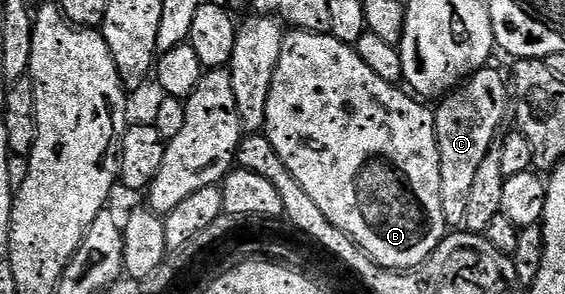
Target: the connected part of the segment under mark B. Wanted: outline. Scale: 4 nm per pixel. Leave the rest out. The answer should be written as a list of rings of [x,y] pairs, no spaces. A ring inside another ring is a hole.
[[[293,30],[290,31],[281,42],[279,66],[275,66],[275,78],[271,78],[271,94],[267,94],[267,118],[265,119],[265,126],[263,129],[263,134],[271,142],[271,146],[275,146],[275,154],[279,154],[283,166],[287,166],[287,170],[291,170],[291,178],[295,178],[295,182],[299,182],[299,186],[303,186],[307,198],[311,198],[311,202],[315,202],[315,206],[319,206],[319,210],[323,210],[323,214],[327,214],[327,222],[331,222],[336,228],[343,230],[343,234],[347,234],[351,237],[354,244],[356,244],[361,251],[367,253],[380,268],[387,268],[390,270],[412,270],[414,268],[420,268],[421,265],[424,264],[425,259],[441,245],[441,241],[444,240],[447,235],[447,225],[443,218],[443,202],[439,202],[439,146],[437,145],[437,135],[435,134],[435,126],[433,125],[434,113],[430,111],[430,109],[428,112],[423,105],[416,104],[416,102],[421,102],[414,99],[408,91],[405,91],[405,93],[400,92],[401,90],[402,89],[398,87],[398,85],[383,82],[383,78],[379,78],[379,76],[367,66],[367,62],[363,62],[363,58],[359,58],[356,47],[343,44],[334,36],[328,34]]]

